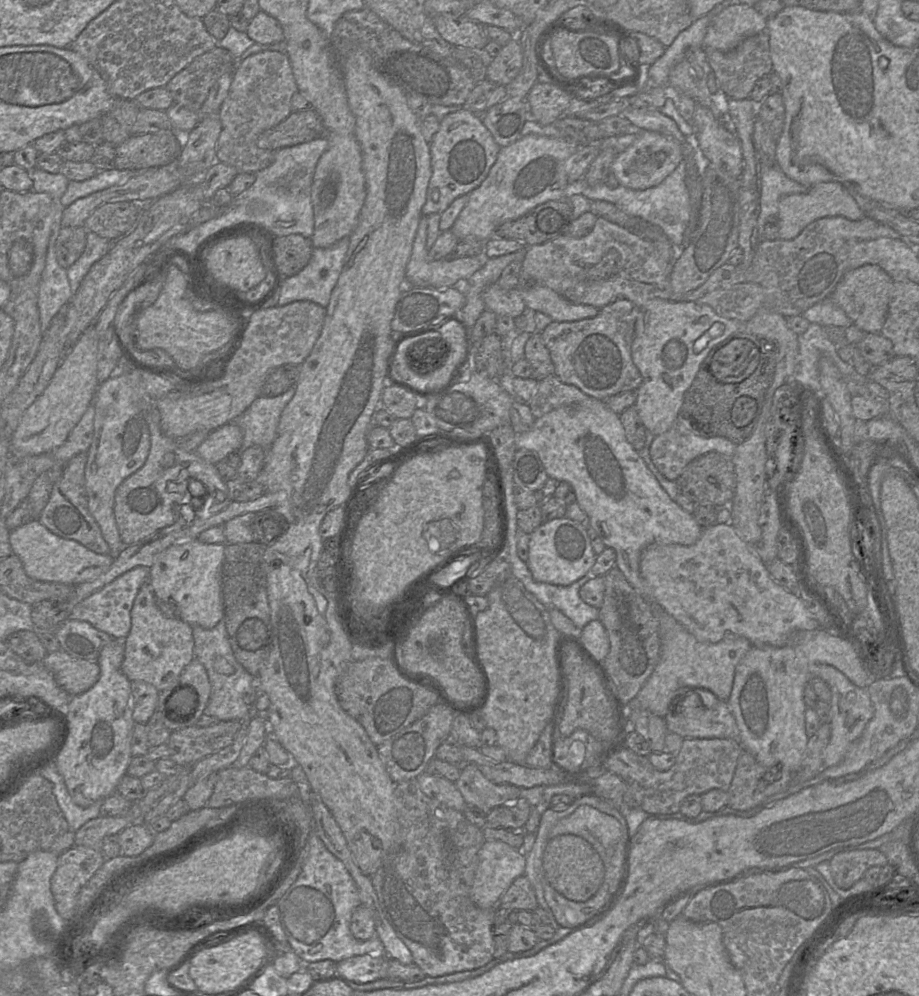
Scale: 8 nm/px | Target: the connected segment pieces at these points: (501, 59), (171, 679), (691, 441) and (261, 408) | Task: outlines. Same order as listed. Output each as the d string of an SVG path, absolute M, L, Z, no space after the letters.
M512 34L511 40L505 46L500 46L489 39L484 50L493 58L487 66L487 79L507 86L522 68L523 53L519 40Z
M150 580L139 589L131 610L131 629L124 639L122 672L129 681L143 681L153 685L159 692L169 688L179 678L184 668L194 658L193 627L178 618L165 616L156 605L156 596Z
M677 417L672 426L653 440L650 455L660 473L676 479L695 458L708 452L732 456L737 445L723 437L704 437L693 431L690 423Z
M295 386L276 396L257 397L252 404L233 421L243 431L241 451L247 447L258 445L268 449L277 435L280 415L293 398Z

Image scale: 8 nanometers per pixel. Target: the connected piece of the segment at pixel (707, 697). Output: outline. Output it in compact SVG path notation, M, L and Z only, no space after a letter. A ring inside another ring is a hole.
M683 688L665 716L668 731L683 738L727 738L739 740L739 729L727 702L703 688ZM684 696L684 698L682 698ZM672 708L675 708L675 712Z

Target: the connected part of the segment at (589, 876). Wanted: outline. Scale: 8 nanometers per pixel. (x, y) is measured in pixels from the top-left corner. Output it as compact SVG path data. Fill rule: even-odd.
M562 834L551 839L543 854L544 875L547 882L569 900L584 902L601 886L605 874L603 862L593 846L583 837Z

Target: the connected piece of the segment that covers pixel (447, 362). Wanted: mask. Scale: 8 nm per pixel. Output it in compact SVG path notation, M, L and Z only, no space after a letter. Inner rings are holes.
M456 317L447 318L437 330L413 333L402 337L396 342L393 361L388 371L388 382L391 382L391 380L403 382L427 393L441 391L452 386L453 381L460 373L468 371L468 353L467 329ZM422 341L433 341L431 353L422 355L419 352L412 351ZM414 362L431 364L415 366Z

